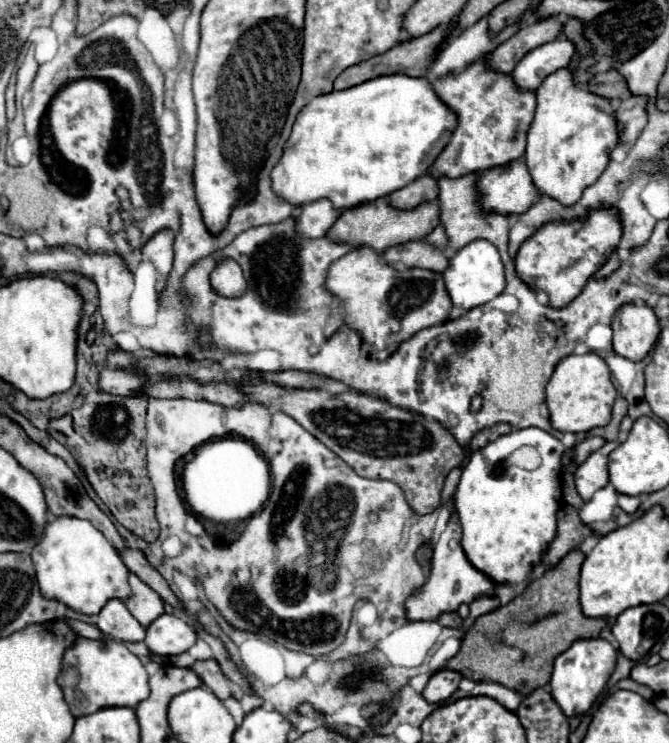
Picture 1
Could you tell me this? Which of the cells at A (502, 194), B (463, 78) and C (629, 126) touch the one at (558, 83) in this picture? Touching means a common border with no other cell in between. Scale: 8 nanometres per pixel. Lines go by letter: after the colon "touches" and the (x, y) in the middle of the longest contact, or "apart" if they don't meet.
A: touches (531, 176)
B: touches (530, 124)
C: touches (616, 121)

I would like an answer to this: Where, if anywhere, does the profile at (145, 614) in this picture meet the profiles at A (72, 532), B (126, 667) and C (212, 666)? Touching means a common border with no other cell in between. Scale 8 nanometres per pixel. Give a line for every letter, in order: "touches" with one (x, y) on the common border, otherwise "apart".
A: touches (129, 586)
B: apart
C: apart

